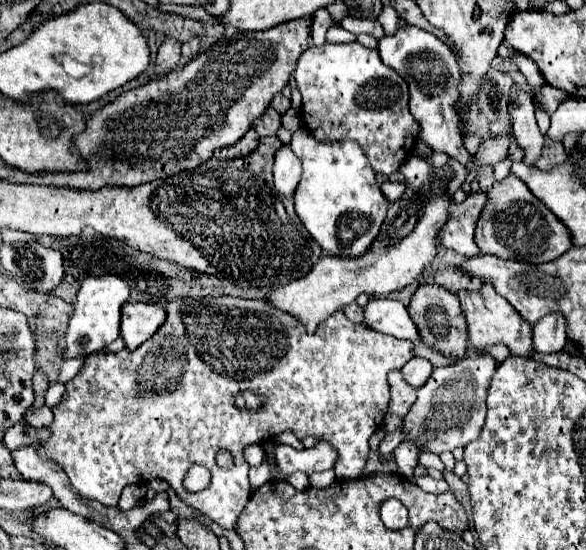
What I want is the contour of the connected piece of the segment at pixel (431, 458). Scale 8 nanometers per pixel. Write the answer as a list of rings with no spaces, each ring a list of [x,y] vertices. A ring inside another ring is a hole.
[[[423,451],[423,453],[417,457],[417,463],[421,463],[423,467],[435,467],[435,469],[439,469],[439,471],[445,471],[445,465],[441,463],[441,459],[439,459],[435,453],[431,453],[431,451]]]

